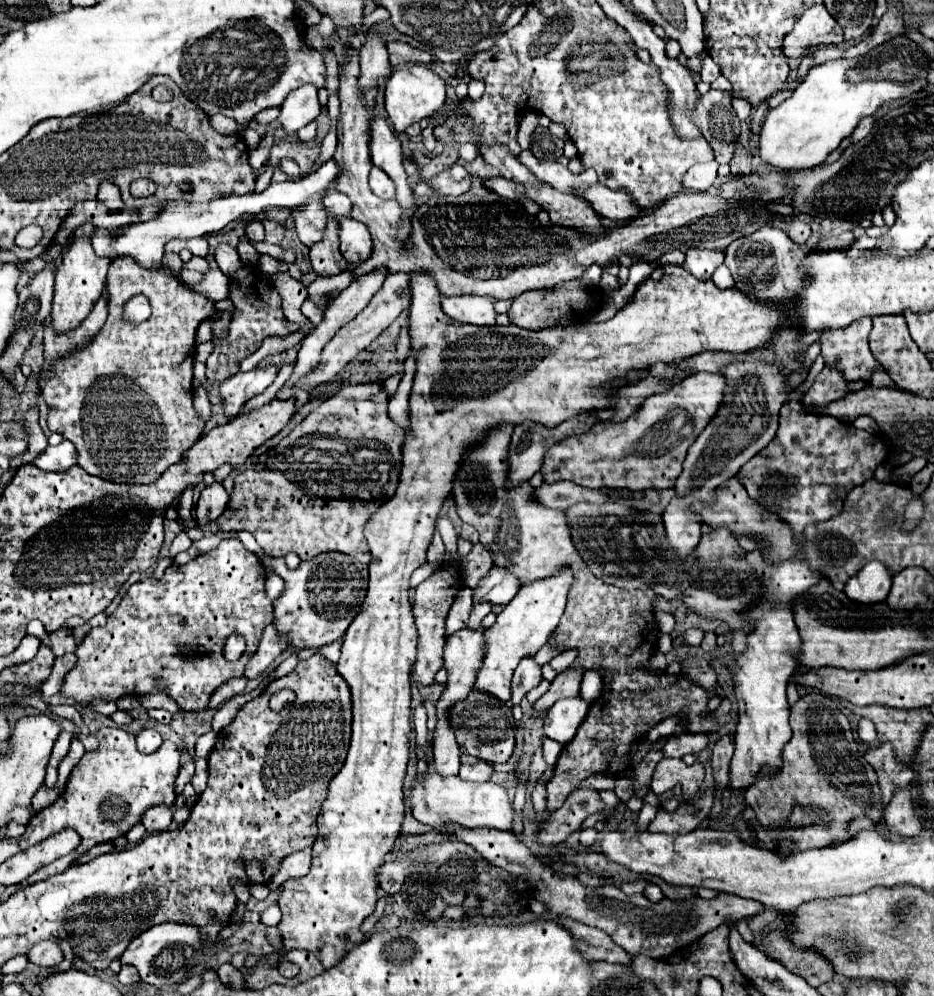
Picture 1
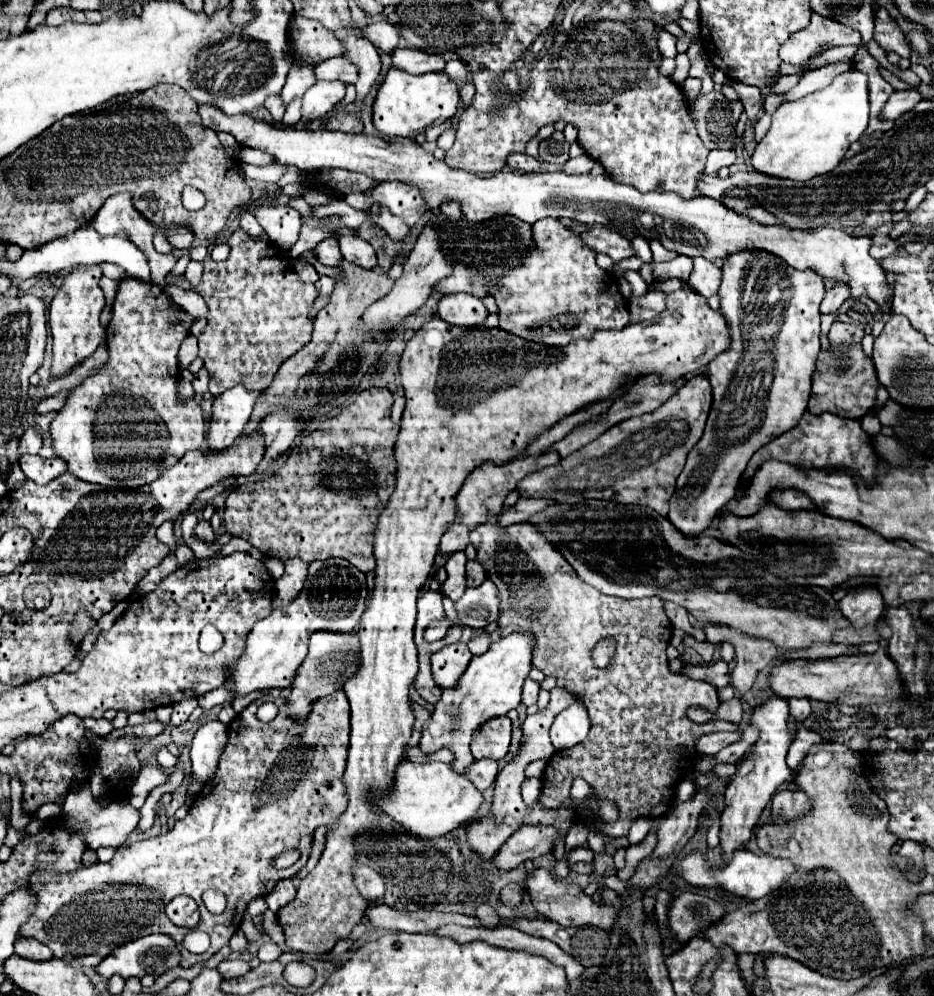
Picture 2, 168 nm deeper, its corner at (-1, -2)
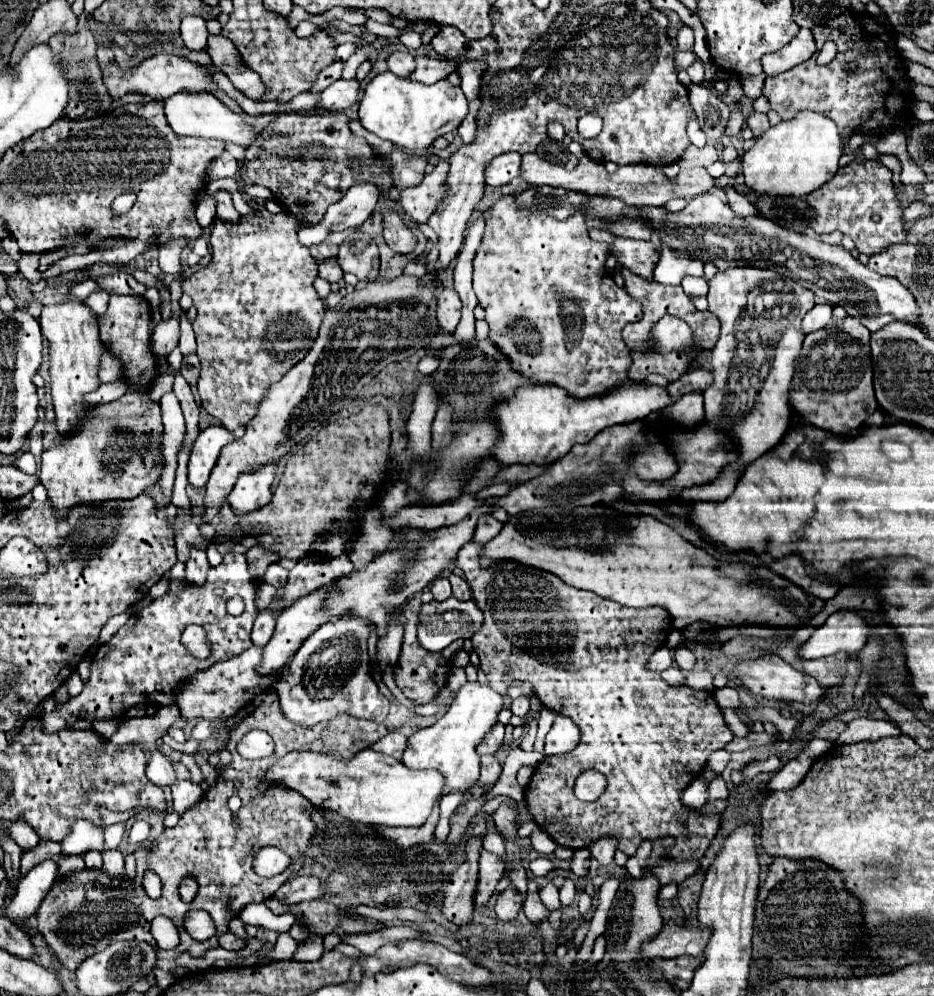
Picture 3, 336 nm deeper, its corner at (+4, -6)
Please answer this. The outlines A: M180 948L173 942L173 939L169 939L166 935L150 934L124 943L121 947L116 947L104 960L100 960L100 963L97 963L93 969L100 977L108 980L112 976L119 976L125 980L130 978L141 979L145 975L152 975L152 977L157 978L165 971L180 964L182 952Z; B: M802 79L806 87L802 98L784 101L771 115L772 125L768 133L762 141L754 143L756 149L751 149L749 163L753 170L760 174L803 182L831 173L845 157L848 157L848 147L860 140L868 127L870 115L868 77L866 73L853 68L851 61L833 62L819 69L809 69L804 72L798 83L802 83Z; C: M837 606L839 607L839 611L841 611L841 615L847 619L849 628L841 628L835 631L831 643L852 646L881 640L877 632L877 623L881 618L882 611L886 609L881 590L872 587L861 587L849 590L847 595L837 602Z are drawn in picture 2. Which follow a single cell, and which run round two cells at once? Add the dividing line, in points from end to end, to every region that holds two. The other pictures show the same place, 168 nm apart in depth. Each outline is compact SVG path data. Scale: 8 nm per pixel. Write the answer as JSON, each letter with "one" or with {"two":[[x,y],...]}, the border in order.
{"A":"one","B":{"two":[[851,67],[838,74],[824,88],[810,92],[802,98]]},"C":"one"}

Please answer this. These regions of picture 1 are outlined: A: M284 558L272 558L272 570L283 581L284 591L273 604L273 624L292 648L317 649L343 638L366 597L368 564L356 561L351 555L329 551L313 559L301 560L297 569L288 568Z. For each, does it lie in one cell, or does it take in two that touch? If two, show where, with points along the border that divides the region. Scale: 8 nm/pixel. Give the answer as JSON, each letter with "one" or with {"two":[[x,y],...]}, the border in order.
{"A":"one"}

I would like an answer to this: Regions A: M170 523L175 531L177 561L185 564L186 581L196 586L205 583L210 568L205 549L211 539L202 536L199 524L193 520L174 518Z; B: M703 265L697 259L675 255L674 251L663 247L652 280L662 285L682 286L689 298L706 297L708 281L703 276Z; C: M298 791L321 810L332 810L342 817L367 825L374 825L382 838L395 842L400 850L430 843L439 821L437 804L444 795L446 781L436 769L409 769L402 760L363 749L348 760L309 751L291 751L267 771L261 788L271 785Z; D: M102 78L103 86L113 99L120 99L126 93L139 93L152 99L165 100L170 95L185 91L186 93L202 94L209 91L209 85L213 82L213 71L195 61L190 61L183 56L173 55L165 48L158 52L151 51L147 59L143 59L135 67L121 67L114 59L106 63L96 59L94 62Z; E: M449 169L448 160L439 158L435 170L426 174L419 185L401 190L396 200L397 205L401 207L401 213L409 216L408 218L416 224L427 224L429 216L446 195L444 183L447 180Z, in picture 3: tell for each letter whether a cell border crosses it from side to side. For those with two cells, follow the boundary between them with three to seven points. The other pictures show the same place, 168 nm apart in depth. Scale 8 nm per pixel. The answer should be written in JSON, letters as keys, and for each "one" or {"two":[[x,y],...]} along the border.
{"A":{"two":[[204,550],[199,546],[193,545],[189,549],[188,558],[185,563]]},"B":{"two":[[703,277],[687,275],[680,282],[681,285]]},"C":{"two":[[436,804],[426,820],[419,826],[377,825],[375,827]]},"D":"one","E":"one"}

